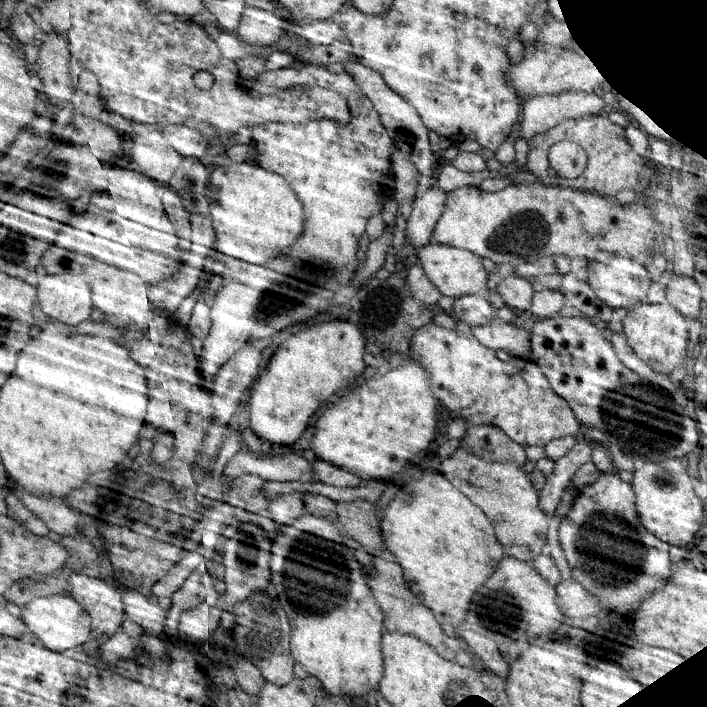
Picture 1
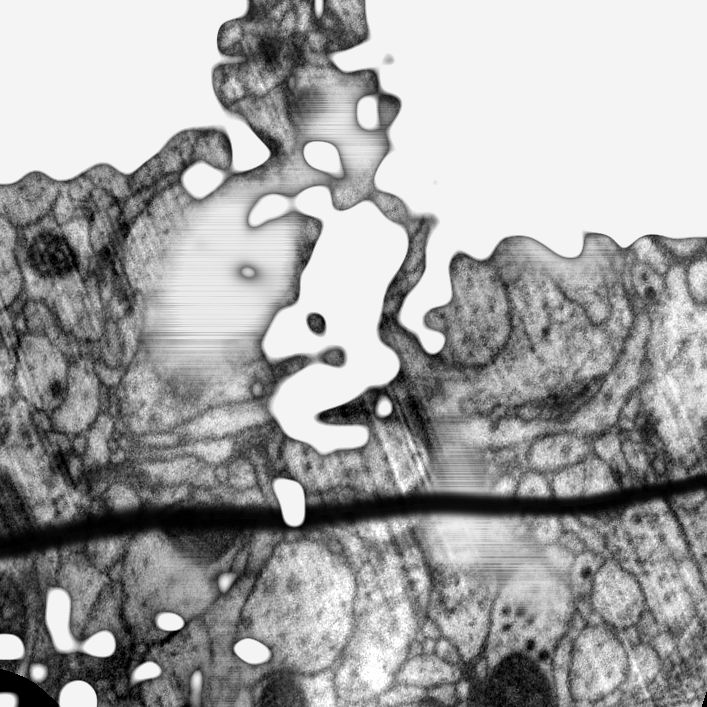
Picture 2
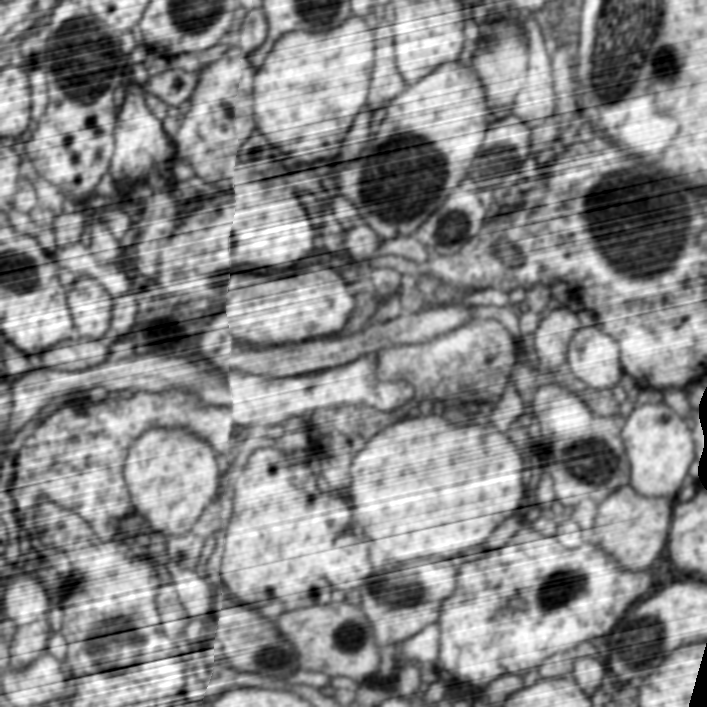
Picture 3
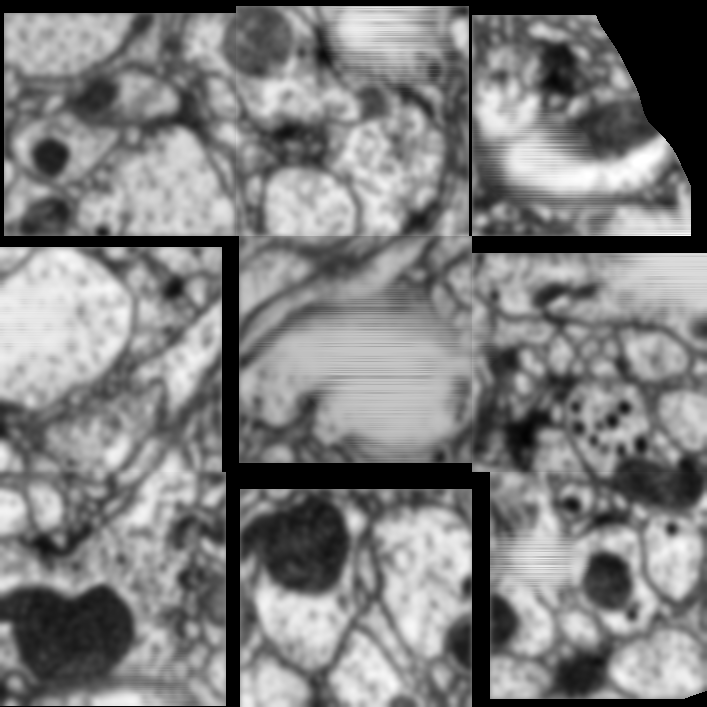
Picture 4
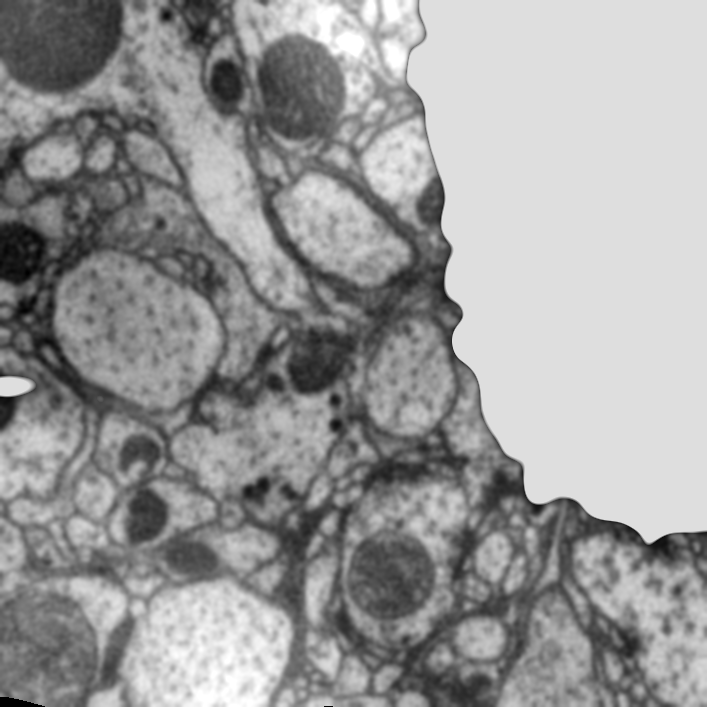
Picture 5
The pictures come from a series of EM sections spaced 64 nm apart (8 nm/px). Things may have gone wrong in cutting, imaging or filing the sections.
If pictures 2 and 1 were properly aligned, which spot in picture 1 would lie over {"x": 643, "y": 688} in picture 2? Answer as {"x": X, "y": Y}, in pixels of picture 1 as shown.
{"x": 703, "y": 311}

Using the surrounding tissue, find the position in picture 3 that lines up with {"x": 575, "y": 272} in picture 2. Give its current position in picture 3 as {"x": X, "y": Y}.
{"x": 65, "y": 533}

